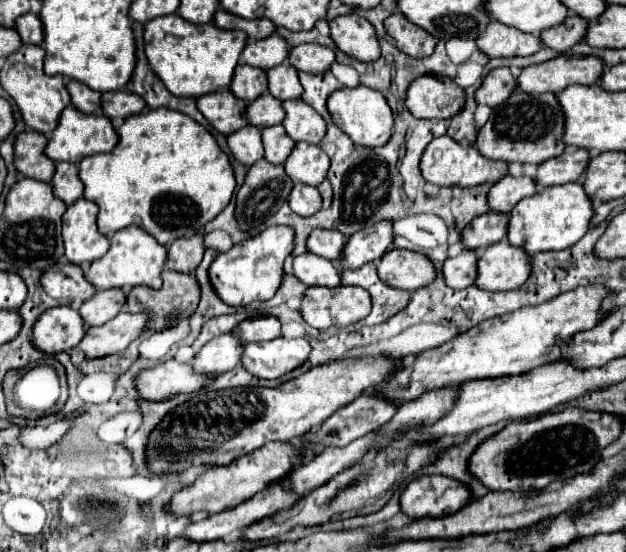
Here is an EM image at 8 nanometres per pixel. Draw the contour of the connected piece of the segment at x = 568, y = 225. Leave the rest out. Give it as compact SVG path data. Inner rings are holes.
M564 184L564 186L548 186L538 188L534 196L528 196L516 204L510 212L506 238L512 246L522 248L528 256L548 250L564 250L576 244L588 230L588 224L594 216L592 202L584 194L582 184Z

